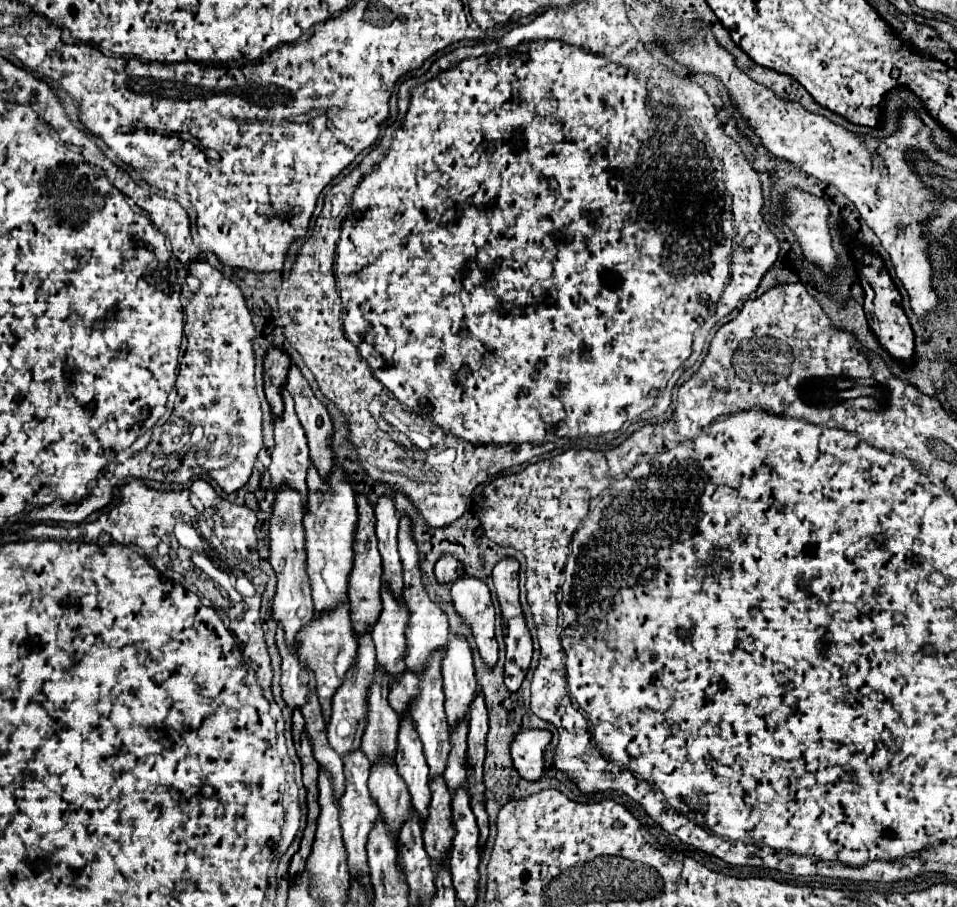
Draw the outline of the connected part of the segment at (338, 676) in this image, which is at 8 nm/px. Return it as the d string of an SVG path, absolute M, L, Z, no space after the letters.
M329 613L329 617L325 617L325 621L317 621L317 617L313 617L313 621L307 625L307 629L303 629L297 635L297 641L301 641L301 649L297 649L301 667L307 667L315 673L317 697L319 697L319 703L321 703L323 719L325 719L325 723L329 723L333 695L337 693L337 689L345 681L347 671L357 661L357 641L353 637L353 629L351 629L351 623L349 623L349 613Z

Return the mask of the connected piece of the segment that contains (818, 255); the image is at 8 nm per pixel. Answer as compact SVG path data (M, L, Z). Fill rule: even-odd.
M791 189L787 193L783 209L789 211L789 215L783 219L783 223L795 233L797 241L801 243L805 259L817 263L825 273L831 273L831 269L837 265L837 253L831 247L831 235L829 235L829 223L827 223L827 219L829 219L827 201L819 199L819 197L813 197L809 193L805 193L805 191Z

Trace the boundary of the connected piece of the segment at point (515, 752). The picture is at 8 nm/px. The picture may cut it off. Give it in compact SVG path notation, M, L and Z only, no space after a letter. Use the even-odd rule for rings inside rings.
M527 729L519 733L511 745L511 757L517 773L527 781L539 781L545 773L545 749L551 743L549 731Z

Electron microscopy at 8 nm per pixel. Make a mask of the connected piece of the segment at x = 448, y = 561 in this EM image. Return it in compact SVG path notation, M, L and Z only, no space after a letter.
M443 555L435 565L435 579L441 585L451 585L453 581L463 577L461 563L453 555Z

